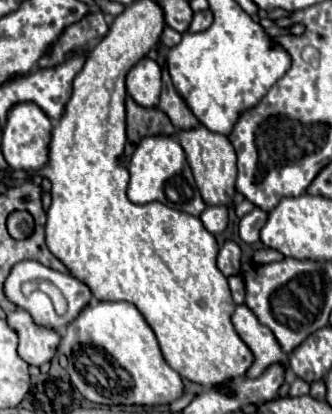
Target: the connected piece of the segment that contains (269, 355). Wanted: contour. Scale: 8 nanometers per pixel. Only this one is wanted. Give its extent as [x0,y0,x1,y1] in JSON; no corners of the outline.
[232,303,288,379]

